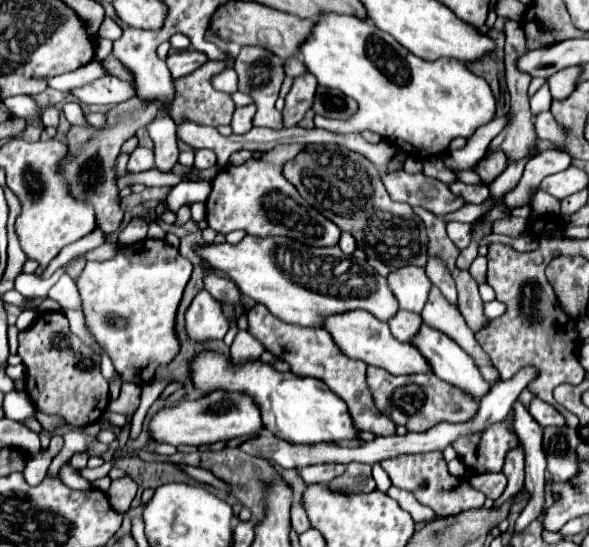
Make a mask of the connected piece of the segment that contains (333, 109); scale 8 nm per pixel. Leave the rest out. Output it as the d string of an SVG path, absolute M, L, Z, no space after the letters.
M317 87L317 95L311 107L317 115L323 117L331 117L331 119L347 119L357 111L357 103L343 95L337 89L329 89L329 87Z

